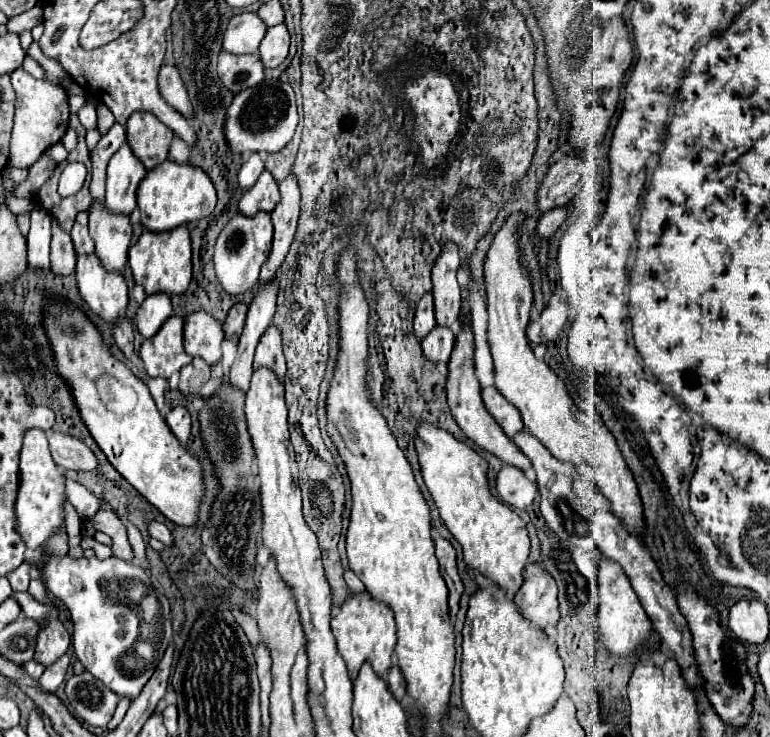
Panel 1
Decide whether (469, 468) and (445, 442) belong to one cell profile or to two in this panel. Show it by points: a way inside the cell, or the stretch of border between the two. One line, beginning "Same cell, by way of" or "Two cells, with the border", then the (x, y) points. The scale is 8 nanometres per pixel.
Same cell, by way of (458, 455)

